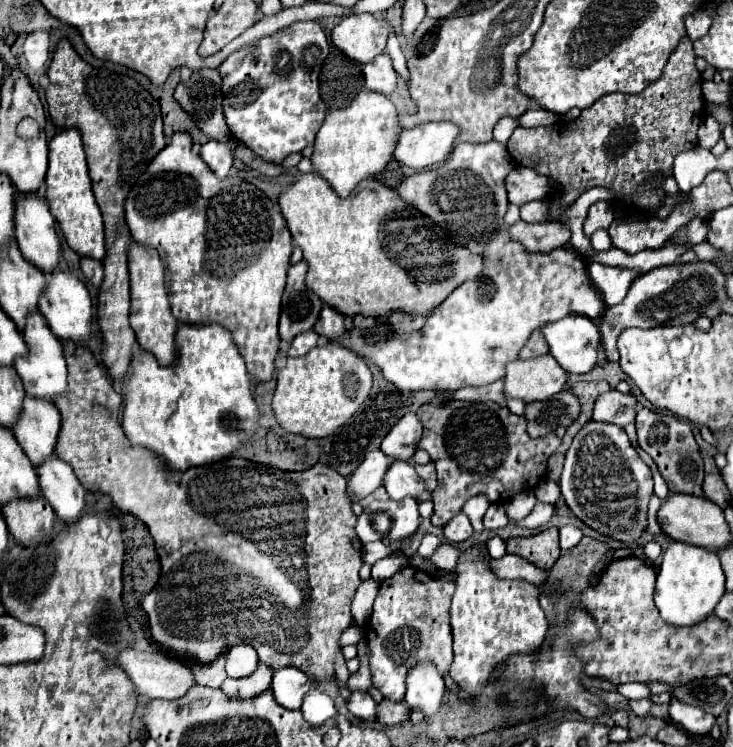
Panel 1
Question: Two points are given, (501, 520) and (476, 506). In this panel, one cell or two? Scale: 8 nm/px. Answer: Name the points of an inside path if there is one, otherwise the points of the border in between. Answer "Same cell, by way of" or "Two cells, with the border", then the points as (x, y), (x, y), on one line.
Two cells, with the border (485, 530), (484, 515), (486, 514), (486, 511), (488, 511), (488, 507), (490, 507), (492, 503)

